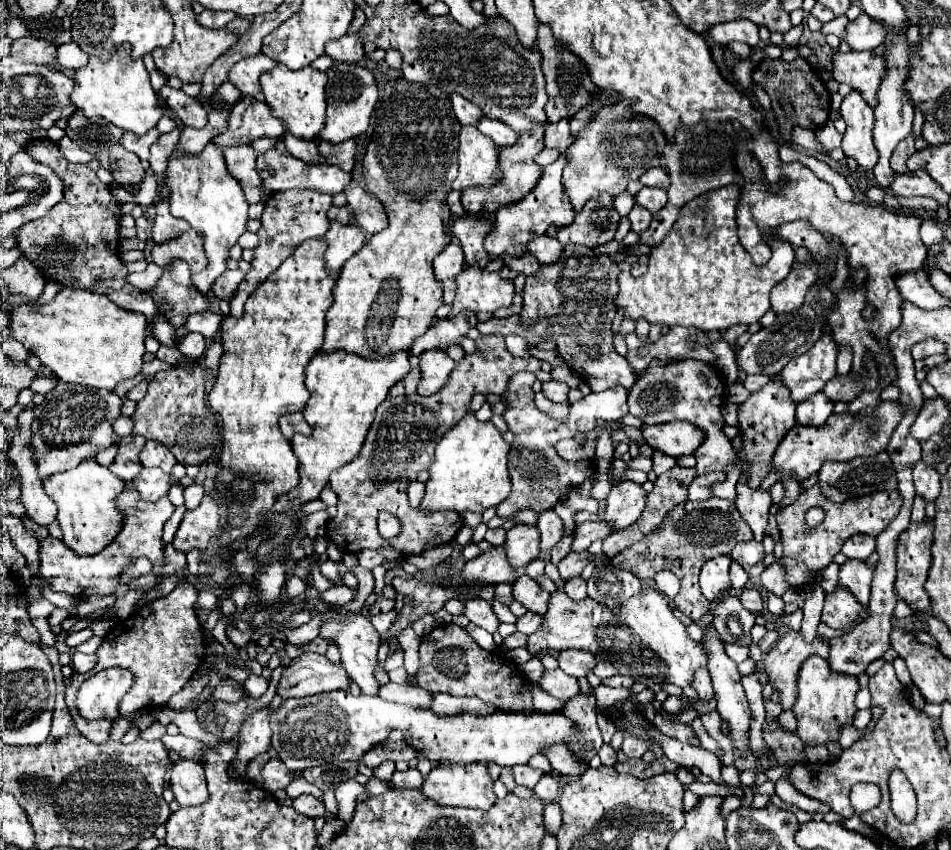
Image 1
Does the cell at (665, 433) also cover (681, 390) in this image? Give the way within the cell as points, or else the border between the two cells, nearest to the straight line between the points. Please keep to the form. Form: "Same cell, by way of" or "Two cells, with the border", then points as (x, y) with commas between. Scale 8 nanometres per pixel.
Two cells, with the border (643, 425), (660, 425), (666, 422), (686, 421), (691, 422), (694, 426), (699, 426), (705, 430), (705, 438), (694, 455)

